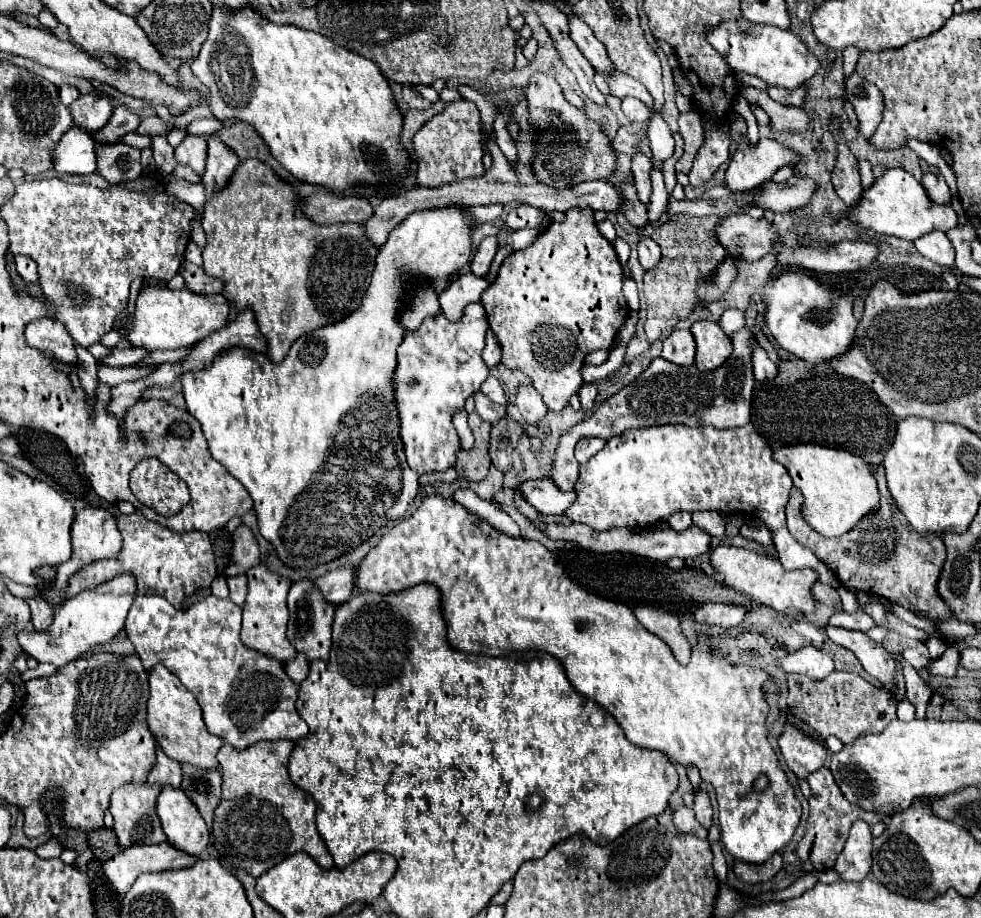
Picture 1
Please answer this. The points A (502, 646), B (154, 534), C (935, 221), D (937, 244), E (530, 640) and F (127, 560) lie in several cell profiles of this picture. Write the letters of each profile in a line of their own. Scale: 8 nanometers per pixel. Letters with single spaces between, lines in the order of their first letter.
A E
B F
C
D

